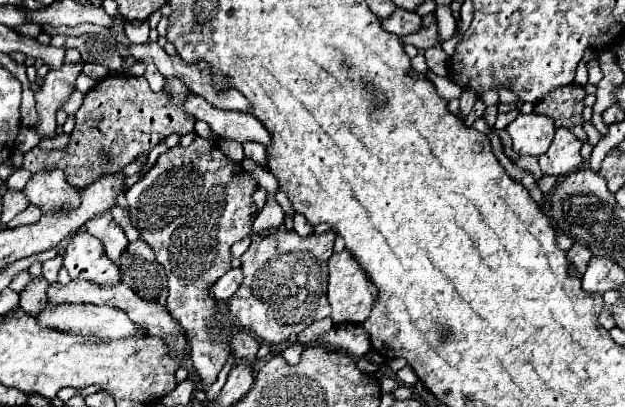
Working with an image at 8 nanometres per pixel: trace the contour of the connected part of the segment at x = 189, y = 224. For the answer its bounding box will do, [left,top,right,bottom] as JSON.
[125,137,259,391]

